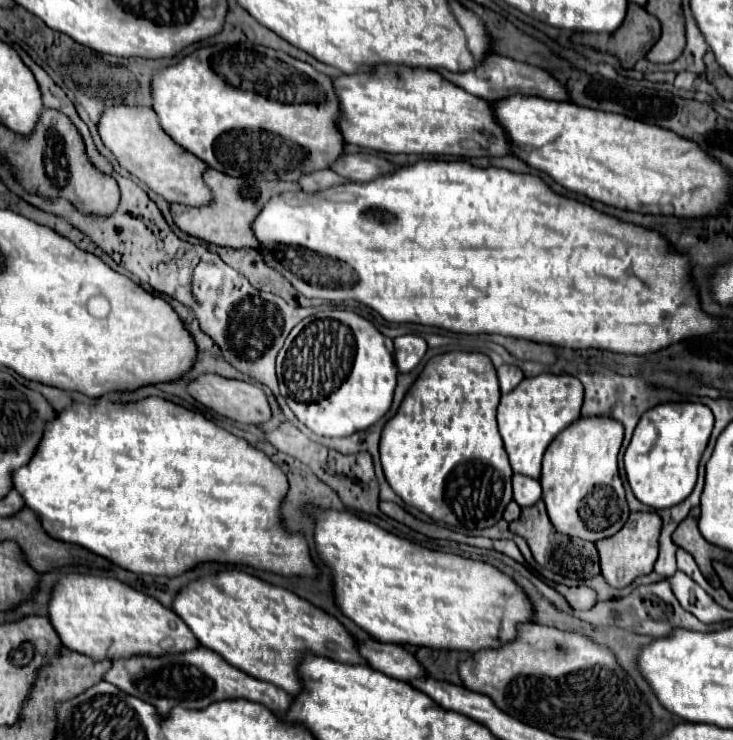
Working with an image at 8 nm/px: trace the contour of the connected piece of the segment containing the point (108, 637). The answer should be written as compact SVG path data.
M60 577L50 599L50 621L68 649L98 661L134 655L186 653L200 647L194 633L172 609L110 577Z

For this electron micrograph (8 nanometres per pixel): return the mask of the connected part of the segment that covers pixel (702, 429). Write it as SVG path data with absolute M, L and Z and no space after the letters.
M662 403L648 409L624 453L628 483L638 501L652 509L666 509L690 495L696 485L698 463L706 451L714 415L702 403Z

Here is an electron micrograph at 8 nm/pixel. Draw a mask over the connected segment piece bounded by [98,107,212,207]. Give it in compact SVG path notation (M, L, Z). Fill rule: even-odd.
M110 107L102 113L100 137L104 145L116 155L118 163L144 181L154 193L162 195L170 203L184 203L202 207L212 203L212 193L204 183L202 175L208 165L194 157L190 151L180 147L158 123L158 115L148 107Z

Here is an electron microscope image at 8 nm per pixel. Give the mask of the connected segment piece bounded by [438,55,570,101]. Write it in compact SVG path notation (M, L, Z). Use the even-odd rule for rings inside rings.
M490 55L474 71L450 73L446 69L438 69L438 73L444 75L454 85L458 85L458 87L462 87L462 89L466 89L466 91L470 91L470 93L486 99L486 101L500 101L500 99L506 99L510 95L534 95L534 97L552 99L552 101L570 101L566 87L558 79L554 79L548 71L538 69L534 65L526 65L526 63L514 61L510 57L502 57L502 55Z

